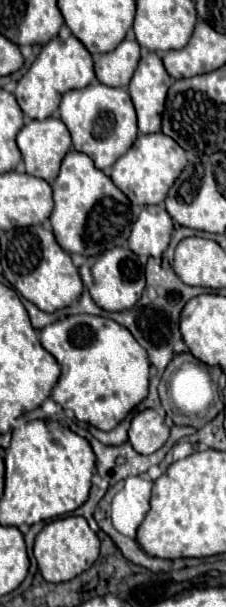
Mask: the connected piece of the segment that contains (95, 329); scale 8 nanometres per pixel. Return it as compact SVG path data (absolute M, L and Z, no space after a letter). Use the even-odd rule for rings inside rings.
M91 314L67 316L55 324L45 326L39 338L41 338L41 346L47 352L51 352L57 364L61 366L61 376L51 392L51 398L65 410L71 410L77 420L87 422L99 430L113 430L141 400L147 398L149 370L151 370L149 356L145 348L137 344L133 334L115 320L103 316L91 316Z

